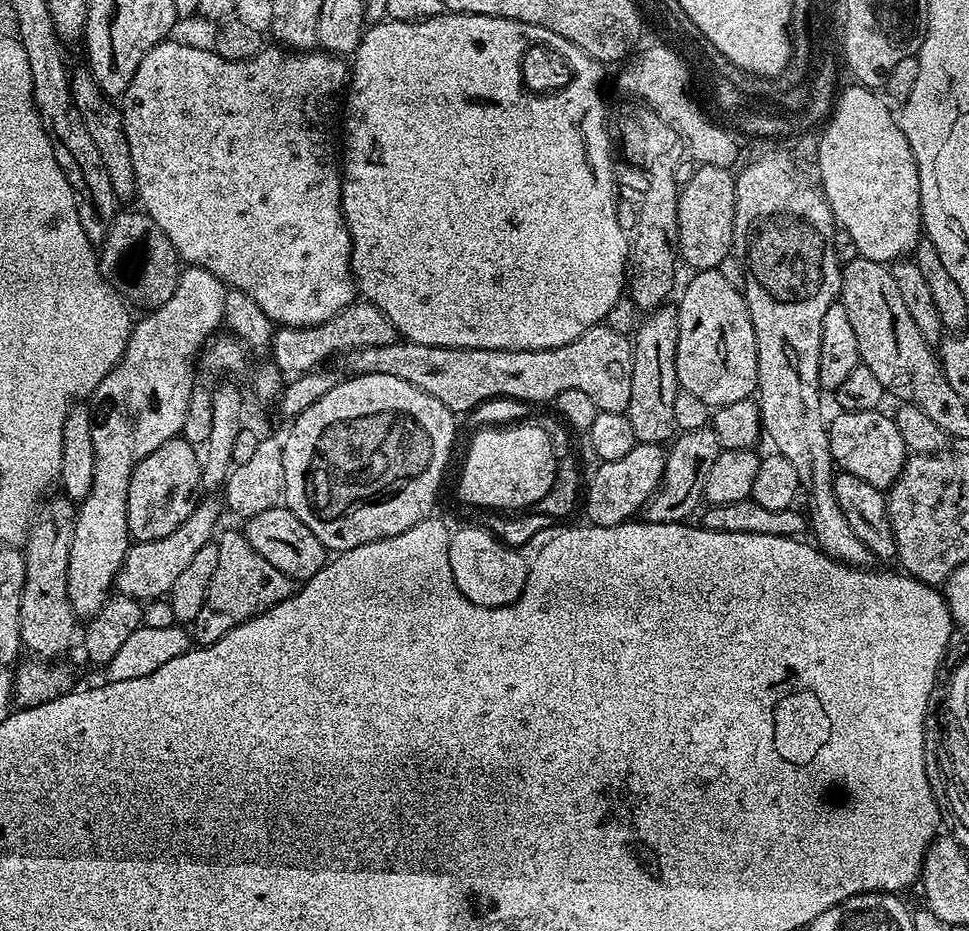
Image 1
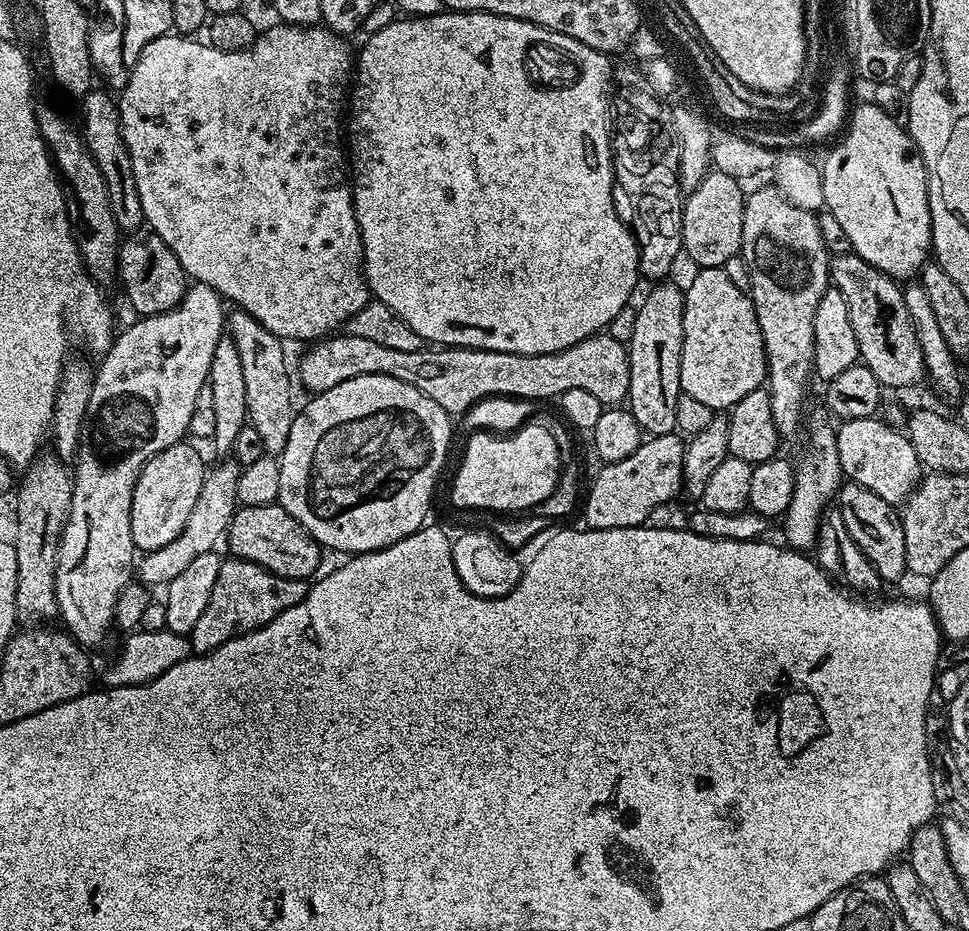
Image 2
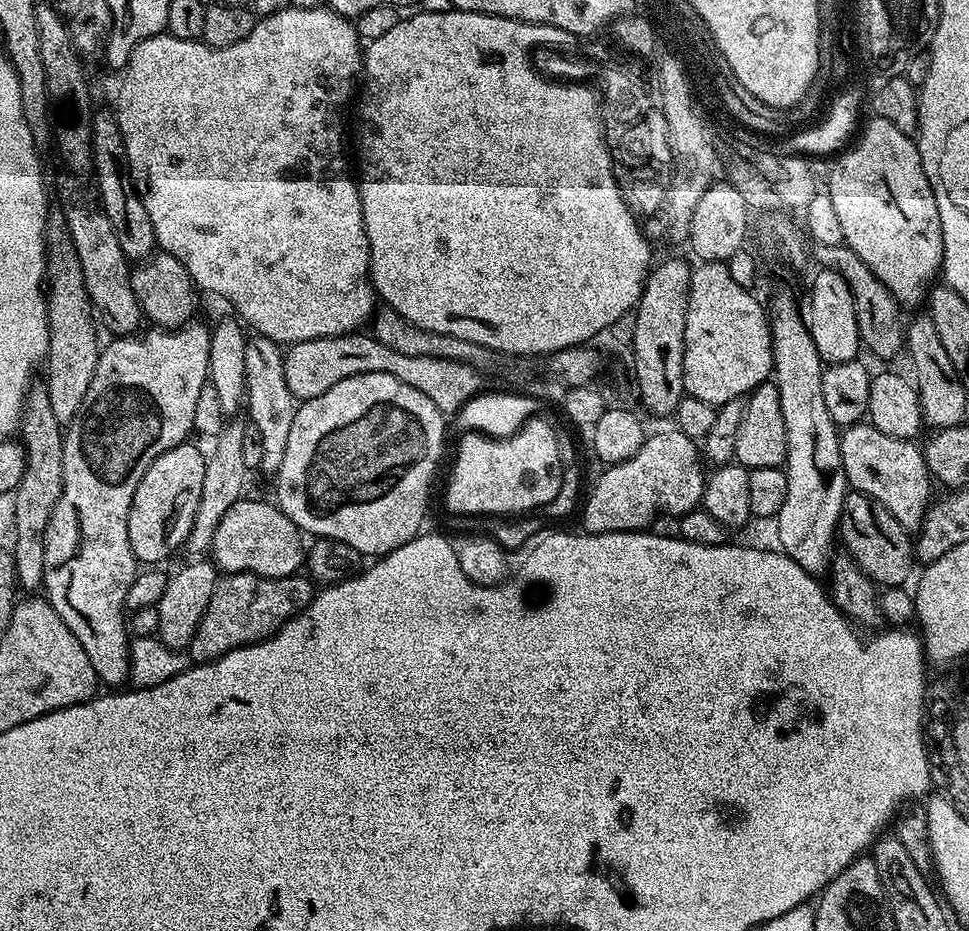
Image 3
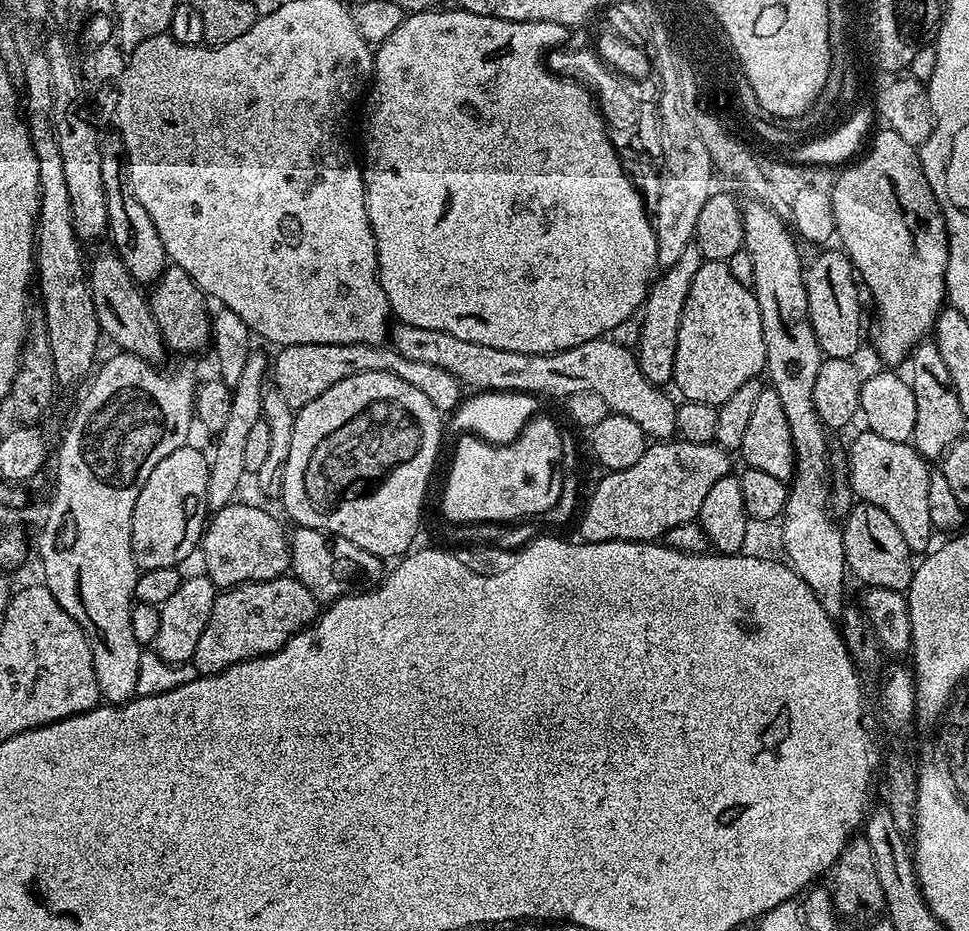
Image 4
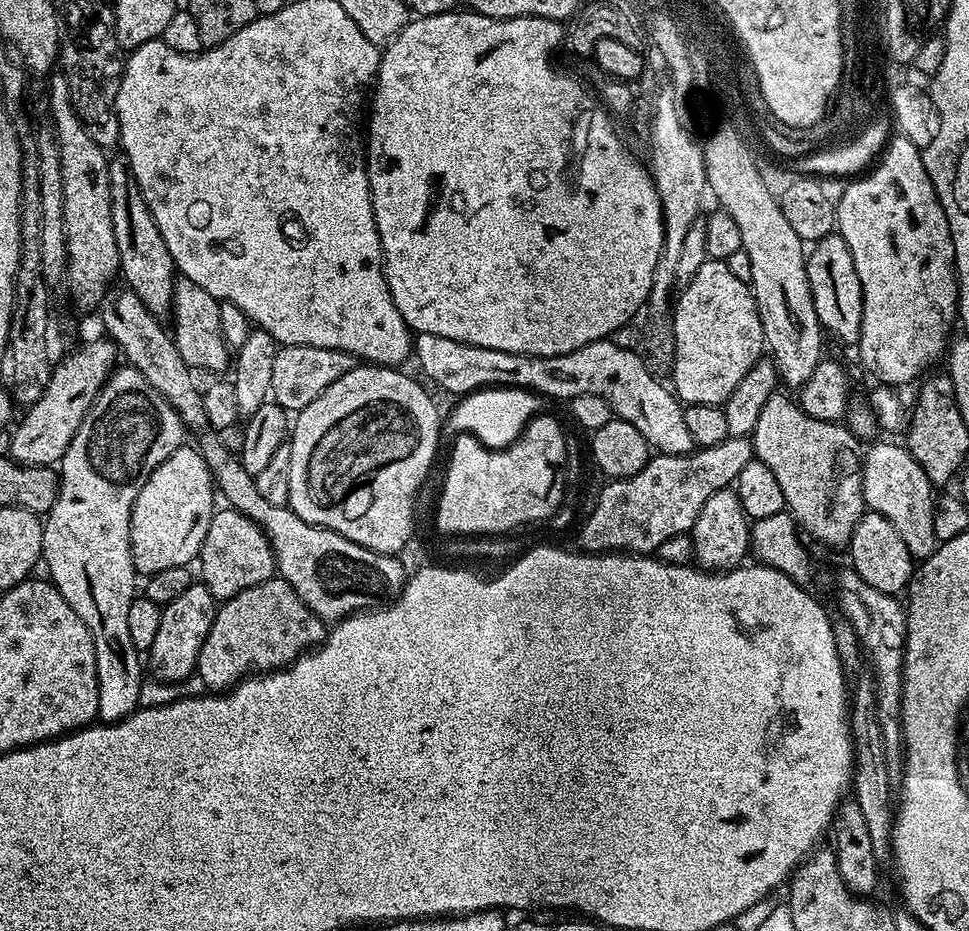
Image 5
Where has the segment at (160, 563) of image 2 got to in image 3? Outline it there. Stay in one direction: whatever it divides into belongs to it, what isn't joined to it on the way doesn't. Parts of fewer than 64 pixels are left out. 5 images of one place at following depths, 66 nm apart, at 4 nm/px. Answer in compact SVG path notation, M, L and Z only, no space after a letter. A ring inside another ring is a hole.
M240 418L231 419L213 441L214 450L206 459L206 475L202 477L202 498L198 502L198 510L194 514L194 526L188 535L187 551L204 554L212 547L214 532L218 528L222 516L230 510L230 506L243 497L248 469L245 466L245 454L242 453L247 423Z

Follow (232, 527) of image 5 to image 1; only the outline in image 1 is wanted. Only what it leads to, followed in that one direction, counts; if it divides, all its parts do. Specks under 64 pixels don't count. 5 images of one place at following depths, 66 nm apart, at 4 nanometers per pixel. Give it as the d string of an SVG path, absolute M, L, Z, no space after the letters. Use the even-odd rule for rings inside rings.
M287 506L263 510L260 514L247 517L245 524L248 525L243 525L242 531L250 546L254 546L254 550L262 554L270 566L278 566L278 570L294 582L314 578L314 574L318 574L318 570L322 570L330 559L329 549L324 547L314 530L310 530L310 526L306 526L306 522L297 518Z

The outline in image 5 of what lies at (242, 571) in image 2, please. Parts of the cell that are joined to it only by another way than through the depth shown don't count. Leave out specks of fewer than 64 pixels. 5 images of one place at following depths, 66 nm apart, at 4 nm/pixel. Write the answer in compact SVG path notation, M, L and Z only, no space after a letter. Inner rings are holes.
M279 578L262 582L258 586L250 586L234 598L223 601L216 609L216 617L206 634L206 642L202 642L195 675L208 690L227 690L233 684L239 684L249 674L263 674L285 667L292 663L305 650L311 650L324 643L326 635L325 621L321 620L294 594L288 583Z

